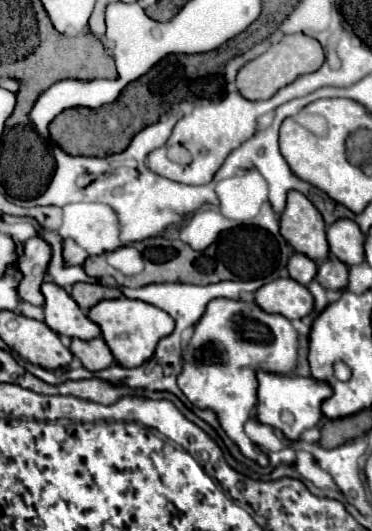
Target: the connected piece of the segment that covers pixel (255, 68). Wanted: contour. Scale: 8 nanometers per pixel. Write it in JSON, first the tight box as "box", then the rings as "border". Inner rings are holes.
{"box":[237,34,325,100],"border":[[[289,34],[289,36],[283,36],[281,42],[273,44],[265,54],[247,62],[239,70],[237,88],[247,100],[267,100],[275,92],[279,92],[279,88],[291,84],[291,80],[297,80],[303,74],[319,70],[323,60],[325,60],[323,48],[315,38],[311,38],[307,34]]]}

